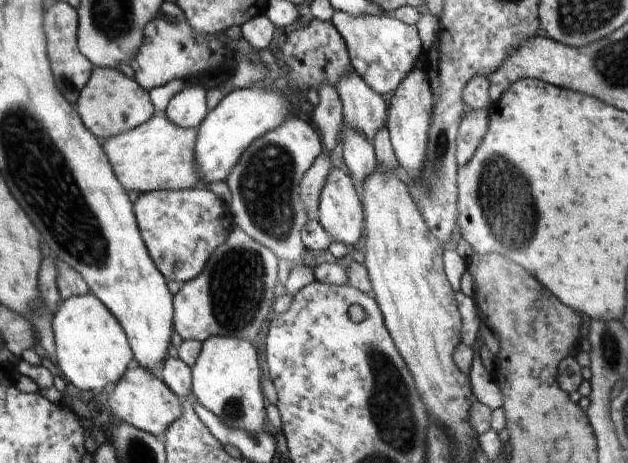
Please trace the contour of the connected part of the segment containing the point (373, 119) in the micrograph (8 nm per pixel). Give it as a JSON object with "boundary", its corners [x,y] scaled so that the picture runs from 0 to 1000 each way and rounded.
{"boundary":[[[567,156],[543,166],[532,190],[546,229],[549,268],[562,270],[594,309],[597,281],[615,266],[618,251],[610,207],[588,188]]]}

